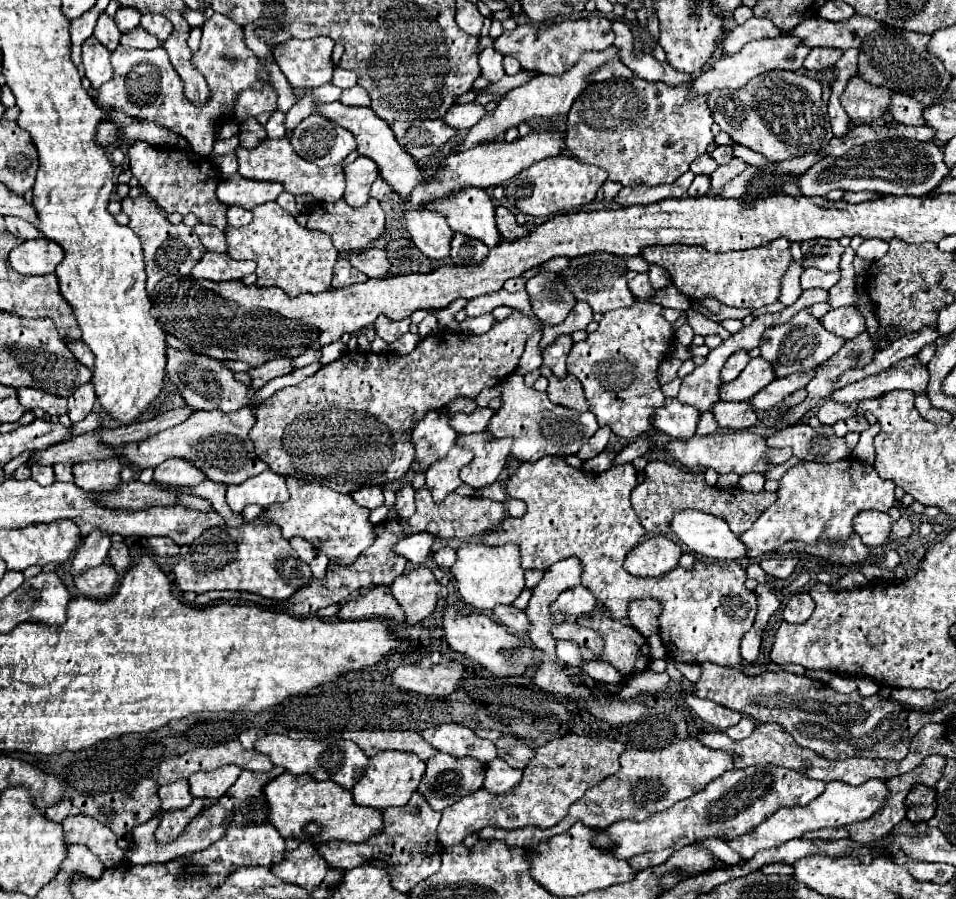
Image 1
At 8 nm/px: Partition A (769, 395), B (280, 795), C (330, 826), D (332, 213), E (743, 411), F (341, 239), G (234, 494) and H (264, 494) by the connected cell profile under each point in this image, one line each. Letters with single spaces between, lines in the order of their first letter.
A
B C
D F
E
G H

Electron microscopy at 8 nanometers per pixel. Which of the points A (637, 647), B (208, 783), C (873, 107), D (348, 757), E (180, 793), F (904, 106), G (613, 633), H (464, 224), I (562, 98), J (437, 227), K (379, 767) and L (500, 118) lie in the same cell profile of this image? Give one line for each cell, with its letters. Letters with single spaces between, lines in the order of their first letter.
A G
B
C
D
E
F
H
I L
J
K

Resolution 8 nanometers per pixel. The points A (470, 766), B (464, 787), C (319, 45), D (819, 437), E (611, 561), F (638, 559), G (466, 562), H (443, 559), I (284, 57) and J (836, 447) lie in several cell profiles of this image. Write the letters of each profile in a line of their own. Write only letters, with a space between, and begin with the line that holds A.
A B
C I
D J
E
F
G
H

